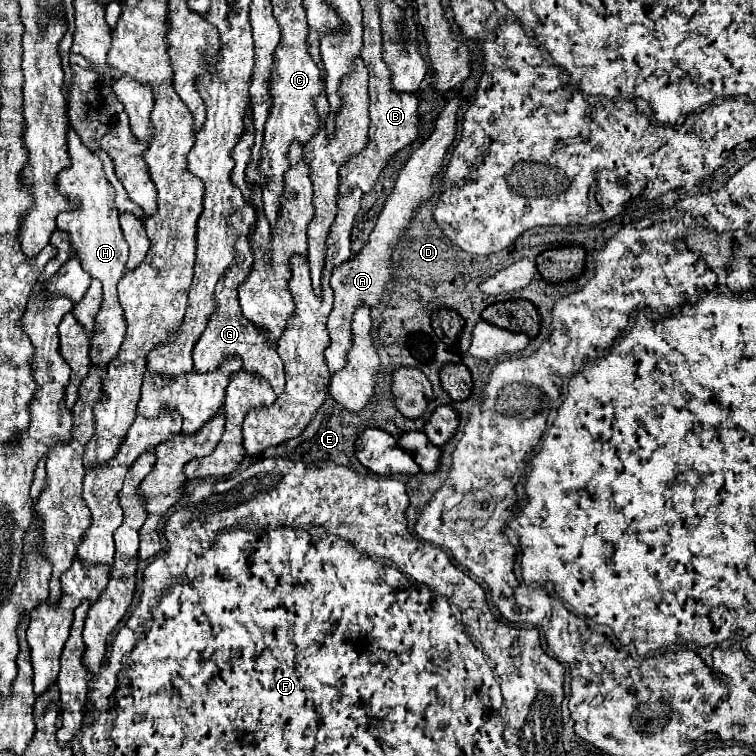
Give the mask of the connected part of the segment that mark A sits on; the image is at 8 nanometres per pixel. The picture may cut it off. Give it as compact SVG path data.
M454 97L442 109L442 113L440 113L440 117L436 121L434 133L412 153L408 163L402 167L402 171L400 171L400 175L396 179L396 187L390 193L390 197L386 199L384 209L382 209L382 213L378 217L376 229L372 231L370 241L366 243L366 247L356 257L352 257L348 263L342 263L332 271L330 287L334 291L334 309L328 315L328 323L326 323L326 329L330 333L330 347L324 353L330 373L340 371L346 365L346 353L348 353L350 345L352 345L350 325L352 325L354 309L358 305L362 305L362 303L370 305L370 307L380 303L382 293L386 289L386 281L392 279L392 261L390 261L392 245L394 245L396 239L400 239L404 235L416 207L422 201L432 197L432 177L438 173L438 169L442 165L442 157L448 151L448 147L452 145L454 135L456 135L456 111L458 111L458 107L460 107L460 99Z

